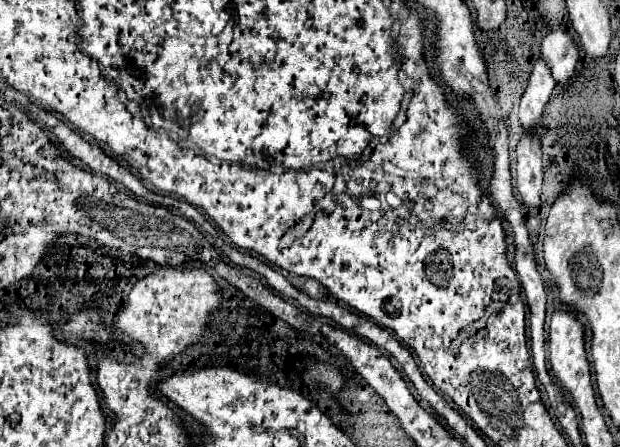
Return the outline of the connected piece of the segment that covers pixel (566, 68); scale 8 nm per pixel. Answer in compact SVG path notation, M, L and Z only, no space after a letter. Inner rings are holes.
M563 30L545 36L541 44L541 56L559 86L567 84L569 78L575 74L575 66L579 62L579 50L573 38Z

